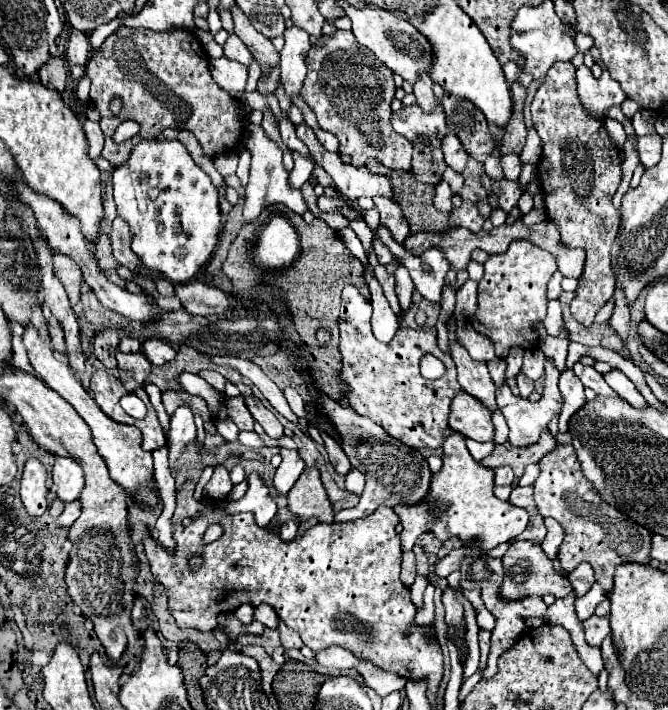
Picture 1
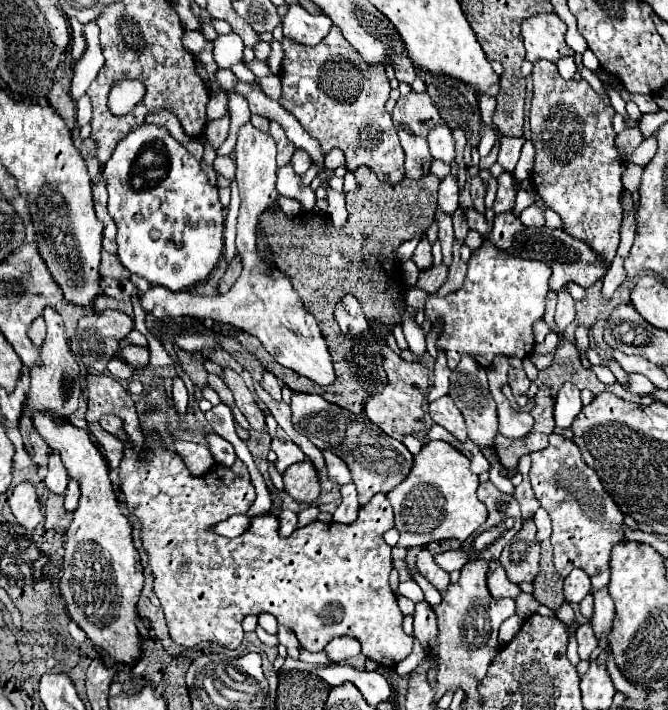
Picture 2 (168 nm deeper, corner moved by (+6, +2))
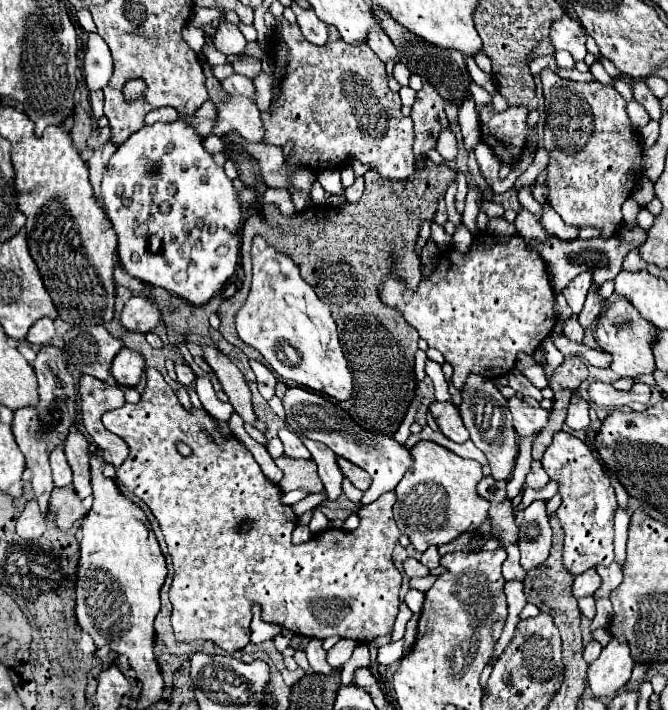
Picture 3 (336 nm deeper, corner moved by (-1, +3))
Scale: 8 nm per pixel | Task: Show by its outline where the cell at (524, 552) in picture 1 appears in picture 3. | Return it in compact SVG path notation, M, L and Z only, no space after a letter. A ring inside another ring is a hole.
M535 500L529 508L523 510L517 546L521 550L523 570L537 568L549 556L551 526L549 526L549 520L547 520L543 500Z

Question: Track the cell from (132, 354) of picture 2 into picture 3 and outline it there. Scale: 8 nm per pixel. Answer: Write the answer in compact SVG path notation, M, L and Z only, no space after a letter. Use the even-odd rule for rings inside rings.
M121 348L113 360L111 376L119 388L135 388L145 370L145 360L139 352Z

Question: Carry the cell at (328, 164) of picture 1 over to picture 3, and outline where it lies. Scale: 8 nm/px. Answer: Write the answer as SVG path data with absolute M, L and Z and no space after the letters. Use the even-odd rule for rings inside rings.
M233 74L233 76L225 78L225 80L221 82L221 86L223 86L223 90L225 90L227 94L241 94L241 96L247 96L247 98L255 100L255 86L253 86L251 78L247 78L247 76Z

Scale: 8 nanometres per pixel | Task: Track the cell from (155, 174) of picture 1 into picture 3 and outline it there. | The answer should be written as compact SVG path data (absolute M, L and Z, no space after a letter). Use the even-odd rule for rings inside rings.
M183 120L155 122L131 134L111 156L101 184L107 220L117 234L121 266L137 280L165 288L193 306L207 304L241 266L241 200L233 182L203 148L203 138Z

